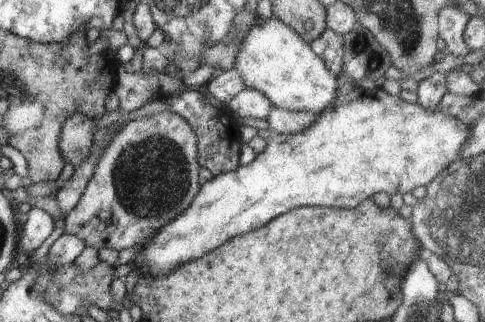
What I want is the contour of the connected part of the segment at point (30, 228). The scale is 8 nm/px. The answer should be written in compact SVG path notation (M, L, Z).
M32 207L18 231L17 255L38 249L55 228L55 219L43 209Z

